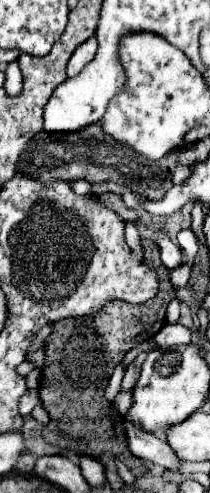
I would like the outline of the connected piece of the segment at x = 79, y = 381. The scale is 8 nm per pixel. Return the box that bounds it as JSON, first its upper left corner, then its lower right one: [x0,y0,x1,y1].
[39,280,175,476]

